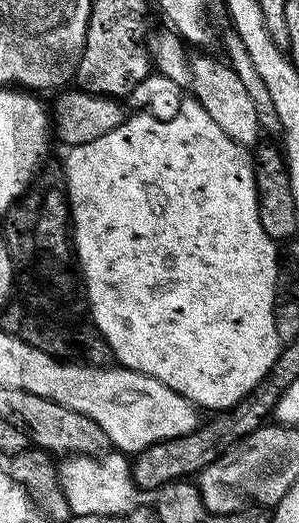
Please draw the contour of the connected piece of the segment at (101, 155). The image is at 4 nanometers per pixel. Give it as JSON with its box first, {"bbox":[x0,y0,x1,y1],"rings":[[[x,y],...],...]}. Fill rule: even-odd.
{"bbox":[63,98,283,409],"rings":[[[193,98],[186,99],[181,109],[168,120],[148,114],[133,115],[111,130],[111,134],[103,134],[103,138],[95,138],[95,142],[83,142],[83,146],[66,151],[63,187],[71,213],[71,239],[79,271],[85,281],[88,311],[93,311],[96,331],[109,343],[113,359],[120,367],[142,372],[163,382],[163,386],[171,386],[175,394],[183,394],[183,398],[196,404],[198,409],[234,408],[264,379],[283,349],[283,341],[277,333],[277,316],[273,313],[277,304],[278,245],[269,237],[267,230],[263,230],[263,222],[259,222],[250,149],[223,134],[215,118],[211,118],[211,114],[207,114],[207,110],[203,110],[203,106]]]}

